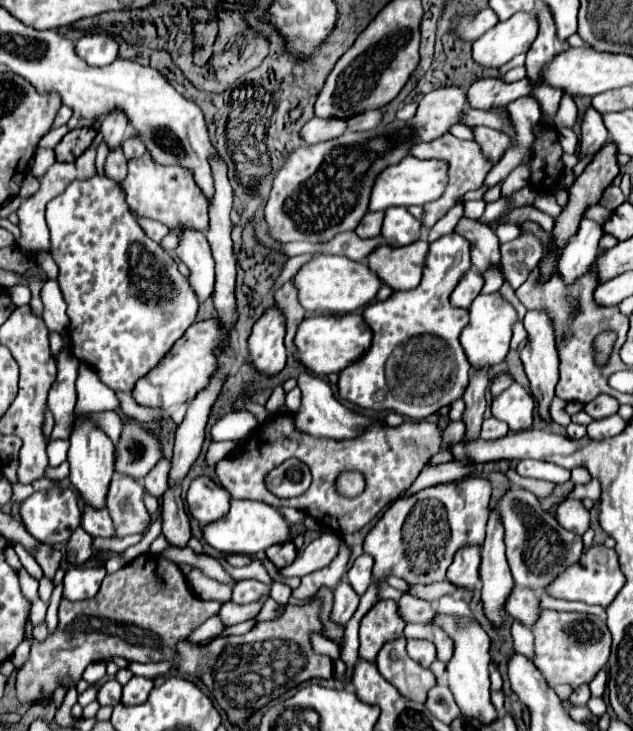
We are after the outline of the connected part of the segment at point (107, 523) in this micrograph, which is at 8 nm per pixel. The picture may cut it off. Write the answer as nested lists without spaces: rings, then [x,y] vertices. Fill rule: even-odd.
[[[85,506],[81,526],[93,538],[95,536],[103,536],[103,538],[111,538],[113,536],[113,520],[111,520],[107,510],[93,510],[93,508]]]

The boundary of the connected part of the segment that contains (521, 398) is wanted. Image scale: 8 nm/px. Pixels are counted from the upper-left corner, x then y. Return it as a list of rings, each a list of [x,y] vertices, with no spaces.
[[[513,384],[493,400],[491,412],[497,420],[505,422],[511,432],[527,430],[535,418],[535,400],[521,384]]]

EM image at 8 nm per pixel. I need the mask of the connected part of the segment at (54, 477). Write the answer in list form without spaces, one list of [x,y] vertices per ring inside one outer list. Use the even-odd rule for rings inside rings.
[[[63,462],[61,466],[57,468],[47,468],[45,470],[45,478],[49,478],[51,482],[61,482],[69,476],[69,462]]]

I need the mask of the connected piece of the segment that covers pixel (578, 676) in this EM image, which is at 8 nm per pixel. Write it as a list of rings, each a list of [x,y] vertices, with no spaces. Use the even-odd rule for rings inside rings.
[[[539,610],[539,618],[531,626],[535,644],[533,644],[533,664],[539,668],[539,672],[545,676],[547,684],[553,688],[557,684],[569,684],[573,690],[581,684],[589,684],[597,672],[607,664],[609,648],[611,648],[611,632],[603,618],[593,614],[581,614],[581,612],[557,612],[557,610]]]

